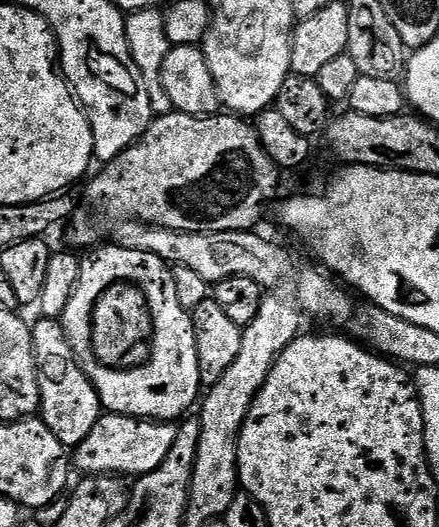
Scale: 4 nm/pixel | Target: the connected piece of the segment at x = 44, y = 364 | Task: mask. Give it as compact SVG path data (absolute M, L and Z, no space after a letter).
M39 316L32 325L32 343L34 354L38 364L38 382L40 383L40 419L60 439L60 443L67 447L76 447L84 443L84 439L96 427L96 423L104 416L102 401L98 397L96 387L88 379L88 375L82 370L82 364L76 359L72 351L72 343L68 341L68 335L64 331L61 320L53 317Z

